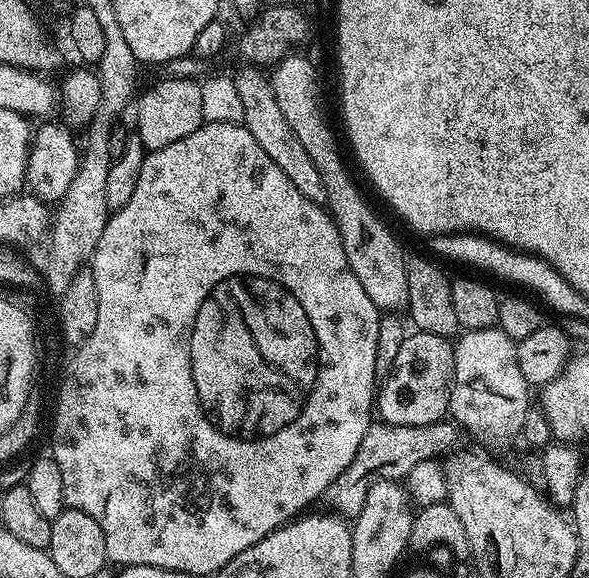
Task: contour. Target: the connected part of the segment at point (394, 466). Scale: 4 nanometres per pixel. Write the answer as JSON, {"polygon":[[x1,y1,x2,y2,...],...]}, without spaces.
{"polygon":[[373,422,362,438,362,446,358,446,358,454,354,454,354,462,350,462,350,466,346,466,346,470,342,470,342,474,338,474,334,482,330,482,322,497,323,503,328,503,332,507,329,509,341,518,355,518,362,506,366,506,366,494,370,494,378,481,403,481,410,470,418,466,418,462,443,457,457,447,456,432,458,433,457,425,452,422,427,424,424,428]]}

